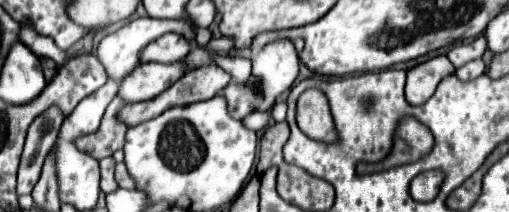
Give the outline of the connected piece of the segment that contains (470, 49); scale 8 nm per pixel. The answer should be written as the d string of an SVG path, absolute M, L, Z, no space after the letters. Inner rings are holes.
M478 36L470 44L454 44L452 50L448 52L448 58L454 64L454 68L460 68L460 66L464 66L470 60L480 58L484 54L484 50L486 50L486 40L482 36Z

